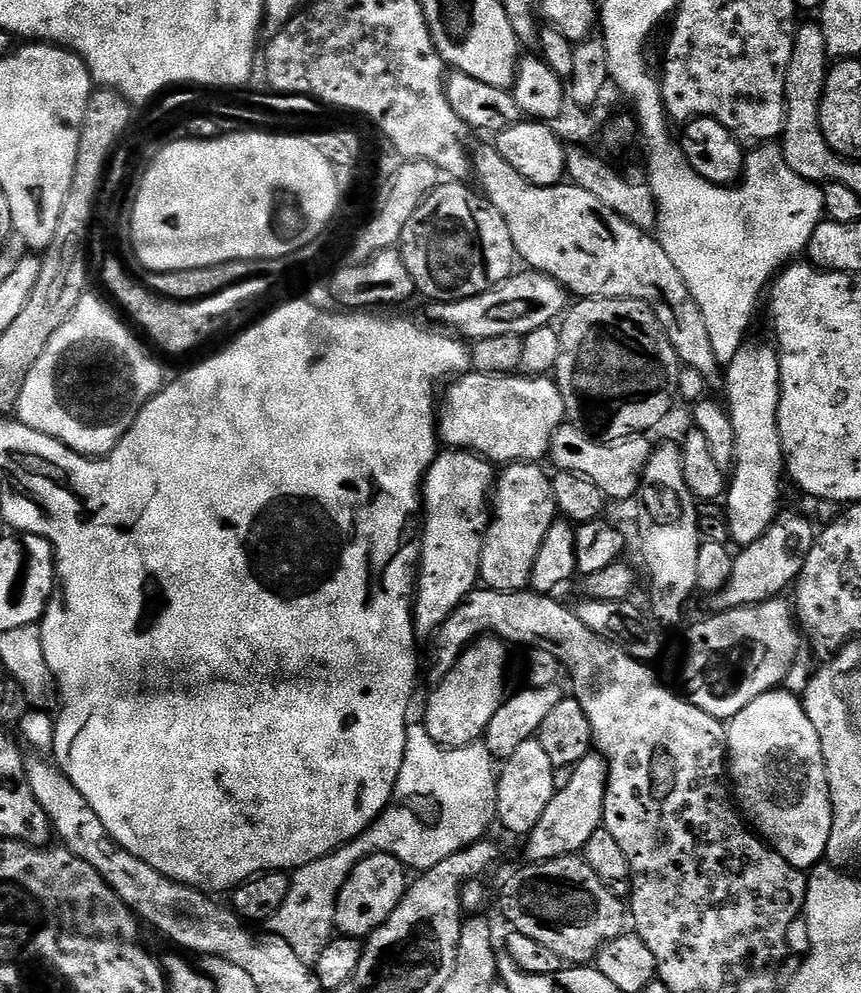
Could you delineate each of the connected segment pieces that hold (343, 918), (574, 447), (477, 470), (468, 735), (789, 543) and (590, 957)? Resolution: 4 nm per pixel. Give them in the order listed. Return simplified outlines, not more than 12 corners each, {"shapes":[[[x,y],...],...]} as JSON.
{"shapes":[[[384,852],[366,858],[342,886],[336,928],[371,936],[410,883]],[[565,422],[553,469],[590,478],[609,501],[637,495],[654,444],[603,444]],[[434,458],[422,489],[417,637],[477,587],[493,465]],[[481,638],[422,717],[444,748],[475,744],[506,699],[507,650]],[[777,515],[735,553],[721,609],[795,585],[818,532]],[[579,855],[525,865],[500,908],[568,966],[625,935]]]}

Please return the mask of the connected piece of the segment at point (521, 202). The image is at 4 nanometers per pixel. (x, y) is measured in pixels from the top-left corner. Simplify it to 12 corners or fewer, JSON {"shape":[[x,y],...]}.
{"shape":[[495,146],[474,176],[533,272],[641,300],[681,365],[722,365],[659,239],[574,183],[532,184]]}

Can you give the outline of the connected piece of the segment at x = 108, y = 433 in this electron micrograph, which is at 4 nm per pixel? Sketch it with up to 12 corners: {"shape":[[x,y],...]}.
{"shape":[[85,294],[22,386],[21,424],[116,449],[166,383]]}

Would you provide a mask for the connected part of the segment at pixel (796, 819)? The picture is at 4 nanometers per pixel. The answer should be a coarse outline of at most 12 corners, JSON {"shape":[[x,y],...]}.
{"shape":[[801,697],[727,721],[743,819],[790,866],[830,842],[830,786]]}

